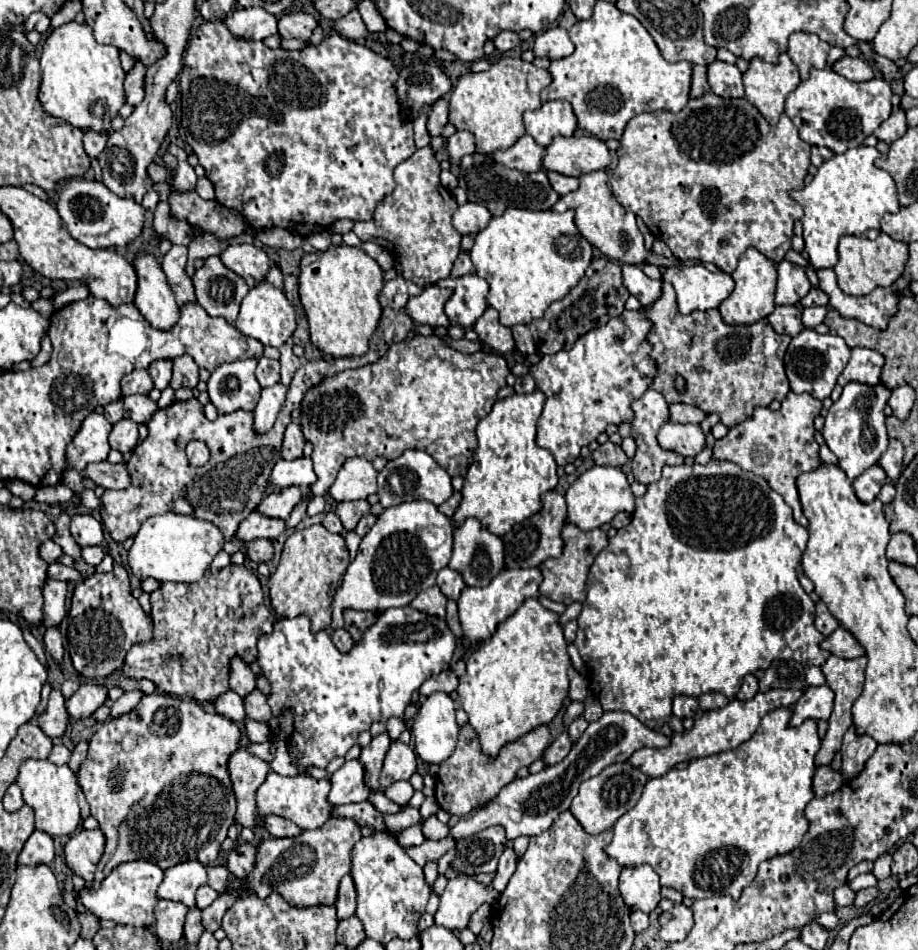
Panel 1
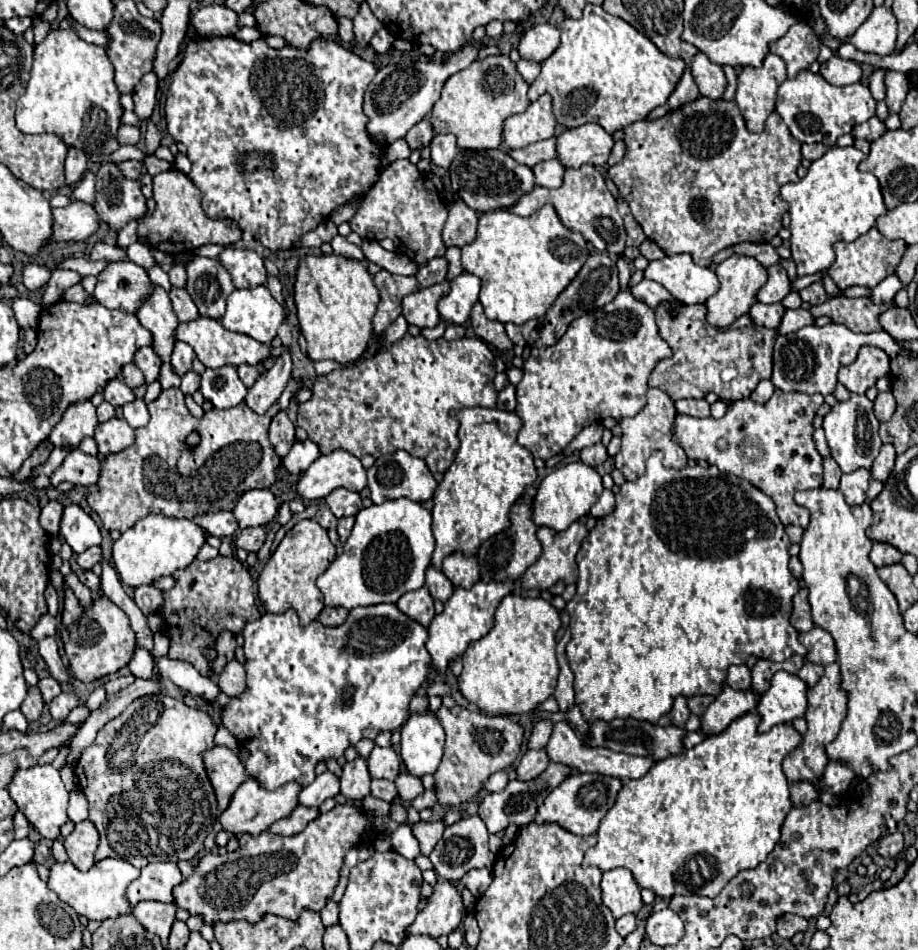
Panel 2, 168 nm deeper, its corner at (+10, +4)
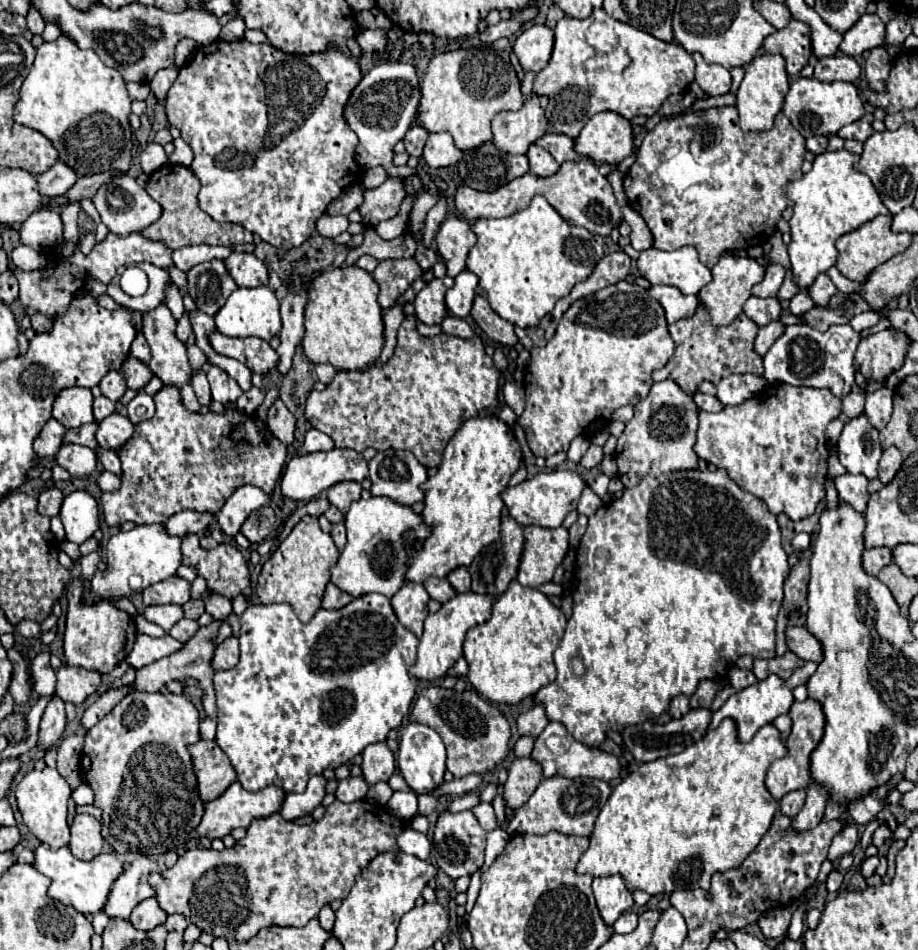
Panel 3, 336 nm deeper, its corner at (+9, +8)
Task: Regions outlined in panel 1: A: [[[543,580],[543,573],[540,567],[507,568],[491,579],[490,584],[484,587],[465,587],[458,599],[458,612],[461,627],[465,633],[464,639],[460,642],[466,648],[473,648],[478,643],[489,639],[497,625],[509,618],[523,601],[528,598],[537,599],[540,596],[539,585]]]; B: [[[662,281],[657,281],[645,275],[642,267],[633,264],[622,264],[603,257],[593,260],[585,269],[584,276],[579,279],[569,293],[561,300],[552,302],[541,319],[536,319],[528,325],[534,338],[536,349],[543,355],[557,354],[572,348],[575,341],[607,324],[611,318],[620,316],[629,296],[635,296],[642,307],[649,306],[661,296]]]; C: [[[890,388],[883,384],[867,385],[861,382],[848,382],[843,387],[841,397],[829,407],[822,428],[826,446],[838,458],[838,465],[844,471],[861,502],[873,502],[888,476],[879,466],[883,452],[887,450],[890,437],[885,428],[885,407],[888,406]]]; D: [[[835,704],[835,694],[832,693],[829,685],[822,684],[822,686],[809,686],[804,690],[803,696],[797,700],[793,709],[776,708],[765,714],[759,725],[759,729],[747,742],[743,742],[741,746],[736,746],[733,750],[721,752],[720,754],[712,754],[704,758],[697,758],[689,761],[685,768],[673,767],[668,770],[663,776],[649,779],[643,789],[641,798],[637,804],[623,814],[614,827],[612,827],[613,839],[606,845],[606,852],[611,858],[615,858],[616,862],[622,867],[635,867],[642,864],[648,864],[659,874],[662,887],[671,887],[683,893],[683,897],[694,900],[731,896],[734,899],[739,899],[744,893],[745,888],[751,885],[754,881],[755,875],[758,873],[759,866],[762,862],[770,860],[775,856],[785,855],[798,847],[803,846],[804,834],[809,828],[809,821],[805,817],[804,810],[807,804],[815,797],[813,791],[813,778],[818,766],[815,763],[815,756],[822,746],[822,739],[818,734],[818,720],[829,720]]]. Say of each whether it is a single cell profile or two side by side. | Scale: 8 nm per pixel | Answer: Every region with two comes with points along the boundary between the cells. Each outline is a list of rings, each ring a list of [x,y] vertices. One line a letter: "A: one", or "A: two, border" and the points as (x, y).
A: one
B: two, border (621, 265), (622, 284), (630, 295)
C: two, border (878, 463), (871, 465), (851, 480)
D: two, border (792, 709), (789, 720), (792, 725), (798, 726), (808, 718), (816, 721)

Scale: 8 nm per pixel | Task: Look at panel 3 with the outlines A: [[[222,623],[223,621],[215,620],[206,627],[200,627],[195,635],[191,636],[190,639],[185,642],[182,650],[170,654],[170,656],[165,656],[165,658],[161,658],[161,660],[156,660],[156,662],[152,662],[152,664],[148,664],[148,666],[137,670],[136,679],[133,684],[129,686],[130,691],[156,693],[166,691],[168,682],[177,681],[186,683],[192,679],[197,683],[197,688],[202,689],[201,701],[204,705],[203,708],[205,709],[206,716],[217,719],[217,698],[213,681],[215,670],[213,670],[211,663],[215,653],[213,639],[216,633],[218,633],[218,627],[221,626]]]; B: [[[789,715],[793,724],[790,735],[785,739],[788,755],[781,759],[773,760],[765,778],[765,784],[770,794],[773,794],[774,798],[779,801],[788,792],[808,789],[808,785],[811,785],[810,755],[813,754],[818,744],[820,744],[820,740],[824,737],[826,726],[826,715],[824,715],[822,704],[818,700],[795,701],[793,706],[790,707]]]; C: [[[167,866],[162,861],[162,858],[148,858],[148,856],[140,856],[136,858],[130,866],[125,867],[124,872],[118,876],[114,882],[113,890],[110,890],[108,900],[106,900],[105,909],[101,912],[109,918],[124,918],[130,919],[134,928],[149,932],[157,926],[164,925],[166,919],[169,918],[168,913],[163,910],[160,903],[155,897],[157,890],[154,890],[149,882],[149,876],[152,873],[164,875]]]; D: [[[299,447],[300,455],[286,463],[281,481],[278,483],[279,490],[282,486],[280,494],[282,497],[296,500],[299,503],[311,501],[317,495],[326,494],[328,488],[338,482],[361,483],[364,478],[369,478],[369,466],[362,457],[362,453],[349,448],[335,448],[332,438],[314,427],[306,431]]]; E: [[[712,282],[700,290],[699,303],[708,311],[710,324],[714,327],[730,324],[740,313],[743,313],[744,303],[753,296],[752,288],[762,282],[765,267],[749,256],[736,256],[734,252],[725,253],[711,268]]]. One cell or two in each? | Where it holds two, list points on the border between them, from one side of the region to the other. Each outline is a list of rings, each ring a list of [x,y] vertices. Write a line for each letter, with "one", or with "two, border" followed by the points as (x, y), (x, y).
A: one
B: one
C: two, border (154, 897), (147, 897), (140, 901), (131, 910), (130, 918)
D: two, border (333, 447), (317, 452), (300, 453)
E: one

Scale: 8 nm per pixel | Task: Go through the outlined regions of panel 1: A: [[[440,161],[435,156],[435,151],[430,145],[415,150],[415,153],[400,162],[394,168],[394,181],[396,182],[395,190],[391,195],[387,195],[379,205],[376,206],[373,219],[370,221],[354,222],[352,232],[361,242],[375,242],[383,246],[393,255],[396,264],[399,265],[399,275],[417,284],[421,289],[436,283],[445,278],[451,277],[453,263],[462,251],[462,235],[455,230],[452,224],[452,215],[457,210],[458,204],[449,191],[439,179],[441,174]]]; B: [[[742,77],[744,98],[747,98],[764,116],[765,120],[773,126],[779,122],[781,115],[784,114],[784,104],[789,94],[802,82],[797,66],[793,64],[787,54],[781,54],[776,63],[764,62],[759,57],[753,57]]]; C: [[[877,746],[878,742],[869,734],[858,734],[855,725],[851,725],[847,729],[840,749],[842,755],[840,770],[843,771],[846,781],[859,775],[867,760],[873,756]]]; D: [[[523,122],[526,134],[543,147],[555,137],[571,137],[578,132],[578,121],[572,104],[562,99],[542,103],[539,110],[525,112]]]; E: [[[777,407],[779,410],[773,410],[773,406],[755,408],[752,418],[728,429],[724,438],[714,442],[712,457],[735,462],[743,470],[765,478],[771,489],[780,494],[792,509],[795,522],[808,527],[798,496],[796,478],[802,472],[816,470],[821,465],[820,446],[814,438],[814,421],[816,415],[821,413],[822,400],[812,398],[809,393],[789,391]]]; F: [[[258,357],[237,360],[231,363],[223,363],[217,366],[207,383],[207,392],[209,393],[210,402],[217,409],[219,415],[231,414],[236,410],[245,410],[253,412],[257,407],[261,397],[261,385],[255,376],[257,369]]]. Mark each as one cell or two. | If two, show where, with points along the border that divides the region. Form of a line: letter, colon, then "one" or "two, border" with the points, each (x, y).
A: one
B: one
C: one
D: one
E: one
F: one

